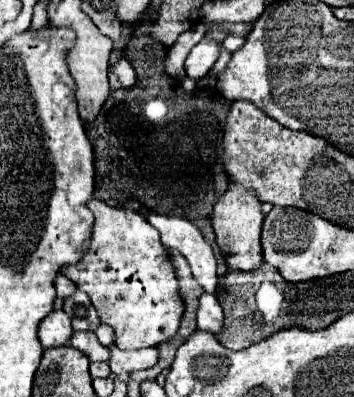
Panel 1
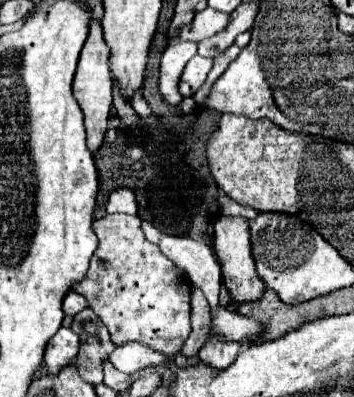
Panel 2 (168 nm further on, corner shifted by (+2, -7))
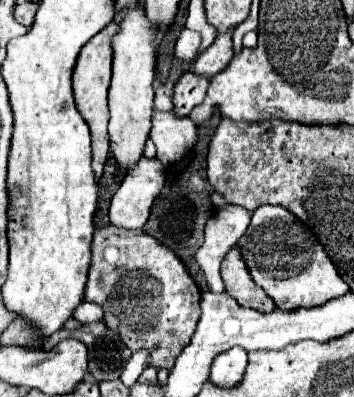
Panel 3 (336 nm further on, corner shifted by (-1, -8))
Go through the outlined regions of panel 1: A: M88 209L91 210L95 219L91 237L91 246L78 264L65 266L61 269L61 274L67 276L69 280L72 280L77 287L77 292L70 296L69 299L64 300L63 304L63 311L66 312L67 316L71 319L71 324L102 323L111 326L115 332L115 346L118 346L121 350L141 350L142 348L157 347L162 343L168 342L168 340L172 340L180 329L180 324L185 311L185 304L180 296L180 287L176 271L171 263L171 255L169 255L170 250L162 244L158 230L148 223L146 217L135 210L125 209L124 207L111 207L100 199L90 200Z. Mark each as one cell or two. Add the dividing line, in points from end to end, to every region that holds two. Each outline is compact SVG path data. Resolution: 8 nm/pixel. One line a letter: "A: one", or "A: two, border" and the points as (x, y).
A: two, border (77, 290), (82, 290), (89, 298), (101, 322)

